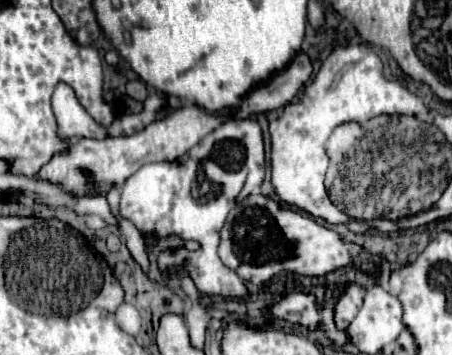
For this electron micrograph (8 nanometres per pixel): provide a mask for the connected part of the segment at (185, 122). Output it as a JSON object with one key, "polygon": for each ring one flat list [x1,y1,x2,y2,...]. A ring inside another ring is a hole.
{"polygon":[[184,105,182,109,172,111,172,115,166,115,164,119,158,119,150,125,146,125,142,131,130,135,130,137,108,137,108,139,74,139,70,141,66,151,60,151,54,155,40,171,38,179,46,181,54,187,60,187,62,191,70,195,106,195,112,187,120,189,122,183,136,173,146,163,158,163,158,161,176,161,184,153,188,153,204,135,208,135,212,129,216,129,226,117,208,115,206,111]]}

